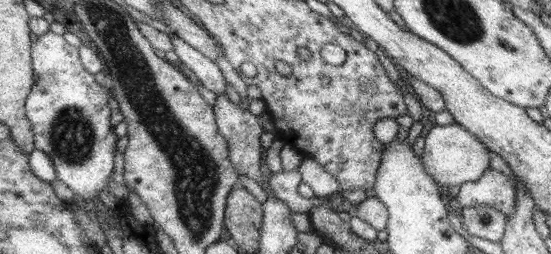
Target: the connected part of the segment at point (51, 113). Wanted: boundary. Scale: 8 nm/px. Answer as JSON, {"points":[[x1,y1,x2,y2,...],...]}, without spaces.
{"points":[[51,30,38,35,36,42,32,43,32,72,34,73,34,86,27,100,27,115,31,121,34,133,34,148,41,150,50,157,56,169,57,179,62,180,74,194,83,199,94,200,100,196,102,190,108,190,108,178,114,172,114,152,118,136,114,133,108,107,108,91,100,85,82,63,78,50,70,46,64,36,54,34]]}

